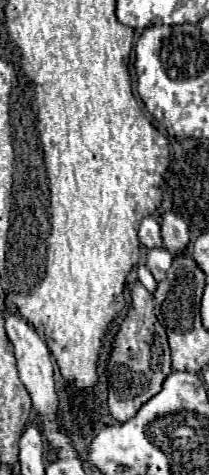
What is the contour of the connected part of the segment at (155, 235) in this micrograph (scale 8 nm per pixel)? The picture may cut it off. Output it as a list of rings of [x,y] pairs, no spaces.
[[[153,216],[143,218],[143,222],[139,226],[139,242],[147,250],[151,250],[151,248],[163,248],[163,242],[161,242],[161,224],[157,222],[157,218],[153,218]]]

